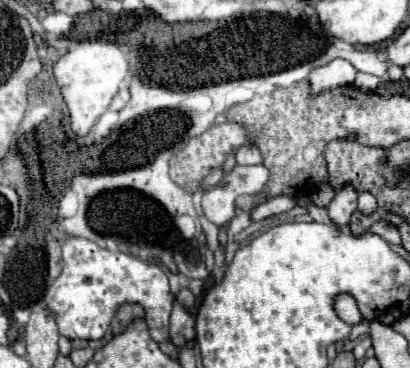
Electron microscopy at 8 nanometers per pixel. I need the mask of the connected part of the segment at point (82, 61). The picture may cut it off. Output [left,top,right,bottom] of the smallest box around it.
[53,41,129,137]

